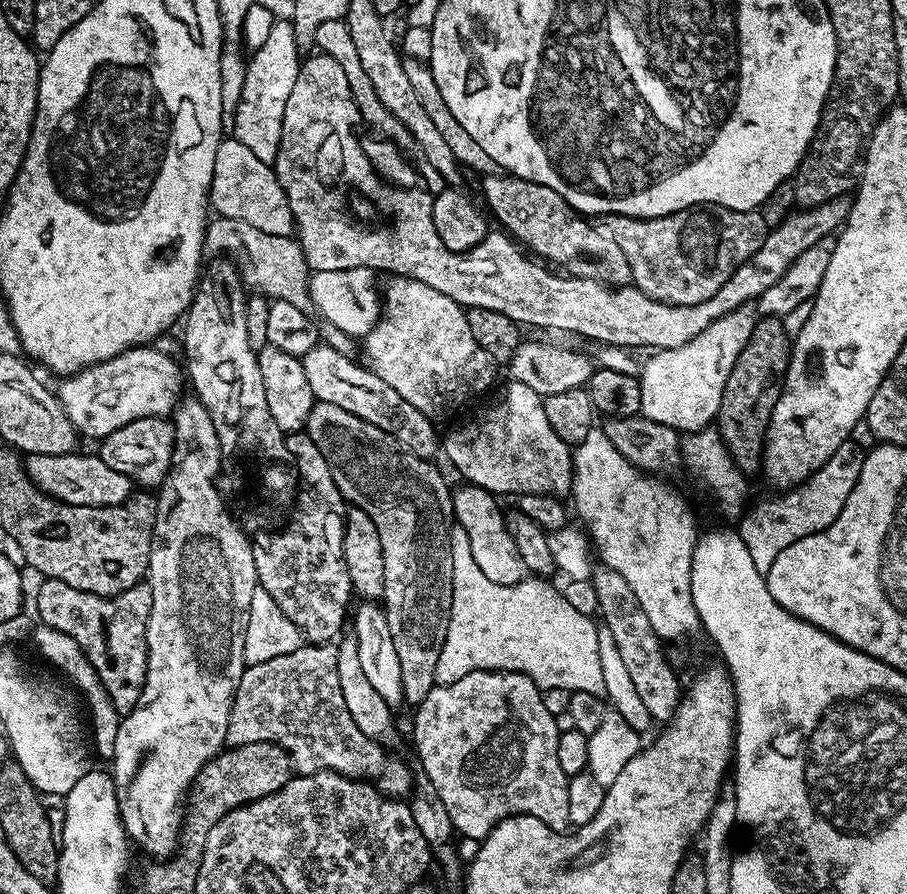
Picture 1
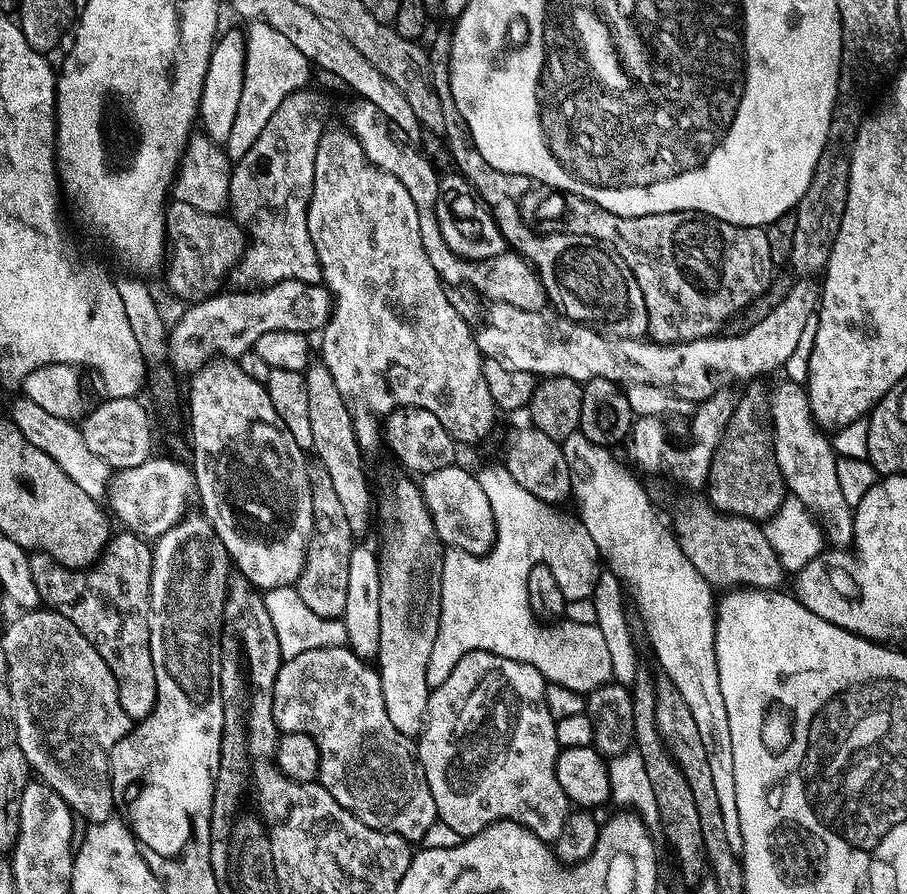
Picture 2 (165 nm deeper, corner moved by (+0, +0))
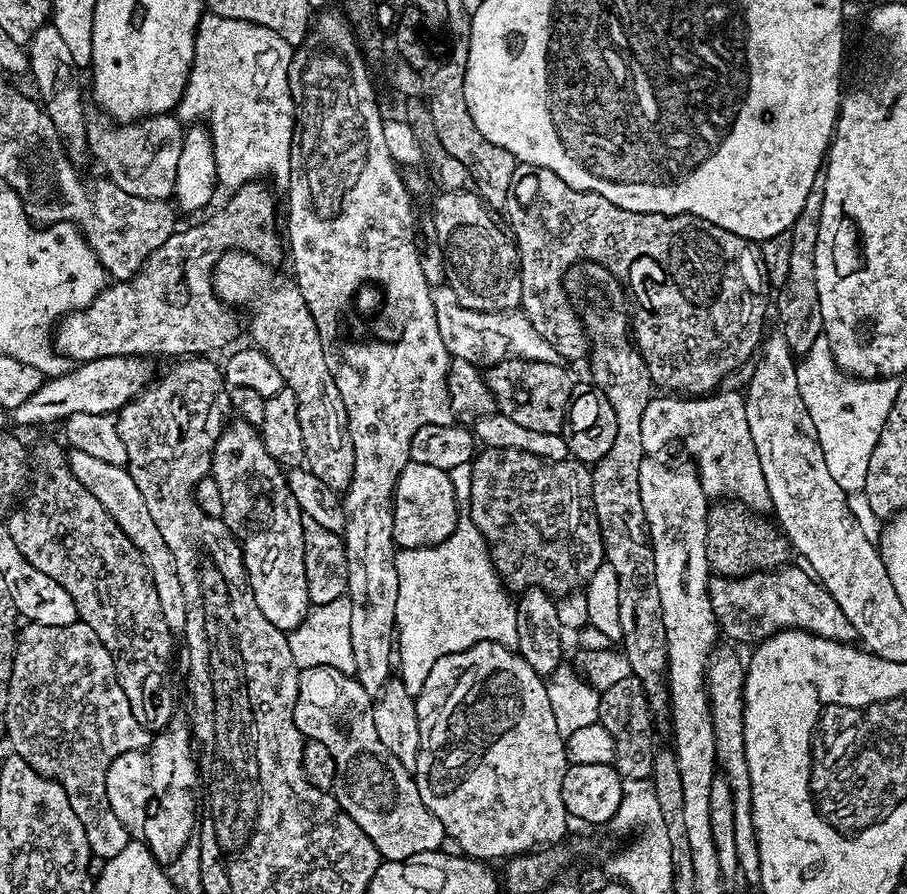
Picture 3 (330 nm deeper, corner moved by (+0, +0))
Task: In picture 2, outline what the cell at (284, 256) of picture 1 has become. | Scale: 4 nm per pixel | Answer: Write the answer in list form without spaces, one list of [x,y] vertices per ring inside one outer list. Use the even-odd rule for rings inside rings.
[[[173,199],[166,208],[166,227],[170,245],[166,273],[173,290],[185,296],[185,301],[195,302],[213,295],[217,291],[216,283],[228,271],[229,275],[244,255],[246,233],[227,215],[194,210],[194,206]]]

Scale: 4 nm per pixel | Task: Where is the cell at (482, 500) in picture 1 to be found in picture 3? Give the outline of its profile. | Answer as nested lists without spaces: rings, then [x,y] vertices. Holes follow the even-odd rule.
[[[409,462],[396,480],[396,493],[392,496],[392,513],[394,514],[394,538],[397,549],[429,548],[432,544],[441,544],[455,530],[456,523],[462,515],[456,503],[451,475],[438,466],[422,466]]]

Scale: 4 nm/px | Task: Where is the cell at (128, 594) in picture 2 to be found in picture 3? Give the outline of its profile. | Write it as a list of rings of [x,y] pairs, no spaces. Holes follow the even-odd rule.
[[[48,440],[36,449],[31,449],[30,460],[34,465],[30,476],[30,491],[6,516],[10,538],[14,538],[14,546],[22,550],[22,558],[26,558],[30,566],[54,578],[54,582],[58,582],[58,586],[62,586],[66,594],[74,598],[77,617],[86,626],[90,626],[94,634],[98,634],[102,646],[106,646],[106,650],[112,655],[116,677],[130,702],[130,710],[134,710],[134,718],[138,718],[147,732],[163,732],[172,723],[172,711],[176,708],[171,694],[164,689],[174,634],[166,626],[150,570],[134,542],[126,538],[122,526],[118,526],[118,522],[110,518],[102,502],[98,502],[98,498],[94,498],[94,494],[90,494],[90,490],[86,490],[86,486],[82,486],[78,478],[74,478],[66,463],[65,449],[60,449],[54,441]]]

